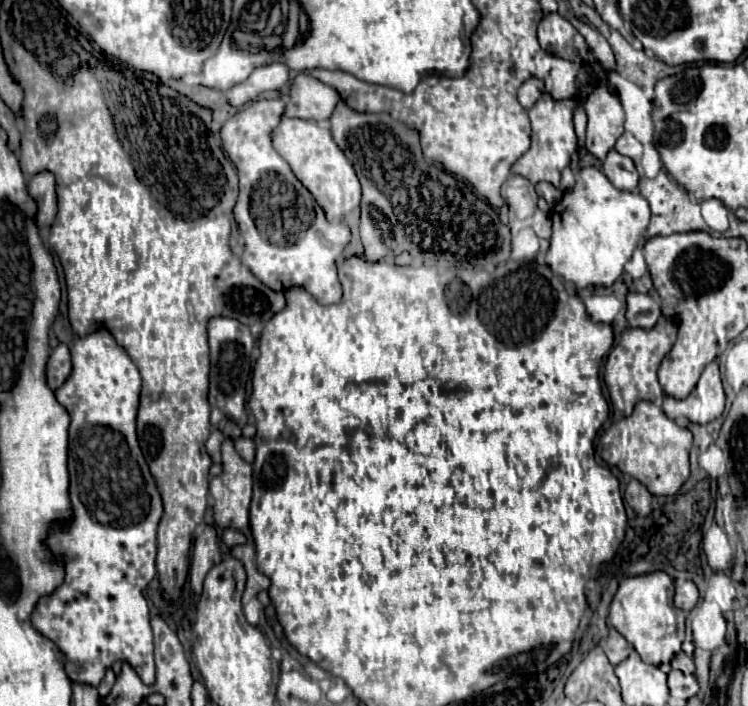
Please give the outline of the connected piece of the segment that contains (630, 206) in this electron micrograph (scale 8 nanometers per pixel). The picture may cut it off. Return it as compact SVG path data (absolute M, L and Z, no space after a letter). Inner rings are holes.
M597 167L579 169L575 187L561 199L561 209L557 203L551 211L553 237L547 265L577 289L589 285L609 287L621 277L623 265L645 237L649 217L649 203L639 193L615 189Z

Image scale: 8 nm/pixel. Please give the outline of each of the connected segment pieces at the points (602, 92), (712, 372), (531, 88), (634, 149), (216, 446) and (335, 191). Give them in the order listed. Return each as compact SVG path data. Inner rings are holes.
M599 85L587 95L585 111L589 115L585 149L587 153L603 161L607 151L613 149L615 141L623 133L623 107L605 85Z
M711 361L705 367L697 387L687 399L679 401L667 395L663 399L663 411L669 419L687 417L691 423L699 425L717 419L723 413L723 407L725 407L725 391L721 385L721 373L717 361Z
M531 77L531 79L527 79L521 87L519 87L519 91L517 91L517 99L519 99L519 103L525 107L525 109L529 109L529 107L533 107L535 105L535 101L543 95L543 83L537 79L537 77Z
M625 131L623 137L617 141L617 151L623 153L623 155L627 155L627 157L631 157L631 159L635 161L635 165L637 165L639 175L643 177L643 171L641 171L641 153L643 153L643 145L641 145L639 141L635 141L635 137L633 137L629 131Z
M215 429L205 441L205 449L213 463L221 463L221 443L223 443L223 433L219 429Z
M281 117L279 125L271 133L273 147L289 163L295 177L311 191L317 203L325 209L327 217L345 217L351 213L361 199L361 183L355 175L353 165L333 141L329 125L309 121L309 119L291 119Z

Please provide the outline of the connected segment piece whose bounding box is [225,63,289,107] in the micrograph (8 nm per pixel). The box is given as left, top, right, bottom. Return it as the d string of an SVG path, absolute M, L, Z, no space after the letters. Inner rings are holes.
M273 63L257 67L243 83L231 87L225 97L233 107L243 107L245 103L257 99L263 91L281 89L289 81L289 69L283 63Z

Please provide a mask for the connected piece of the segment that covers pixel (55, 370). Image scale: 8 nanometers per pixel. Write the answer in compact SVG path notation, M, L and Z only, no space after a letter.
M59 345L51 355L49 355L49 361L47 361L47 385L55 391L59 389L65 379L69 377L71 373L71 355L69 355L69 347L67 345Z

